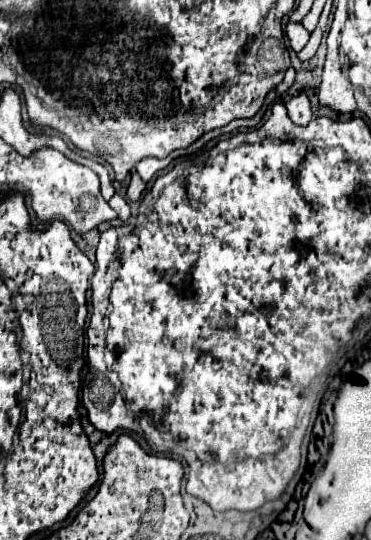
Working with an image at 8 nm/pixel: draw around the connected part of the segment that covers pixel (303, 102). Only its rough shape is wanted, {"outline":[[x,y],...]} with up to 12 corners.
{"outline":[[305,94],[285,102],[289,118],[297,124],[309,124],[311,104]]}

